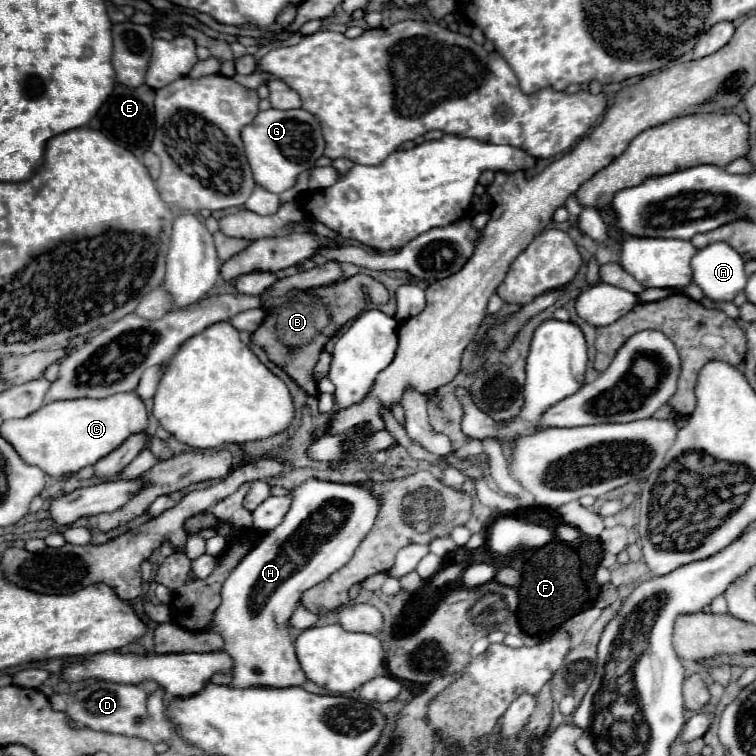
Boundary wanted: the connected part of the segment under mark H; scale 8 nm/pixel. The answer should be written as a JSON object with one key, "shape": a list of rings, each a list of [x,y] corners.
{"shape":[[[308,480],[294,488],[294,502],[284,522],[274,528],[226,578],[222,588],[222,604],[214,614],[210,632],[224,636],[224,650],[234,658],[234,678],[230,686],[268,686],[268,688],[290,688],[302,686],[308,678],[304,676],[300,662],[294,652],[294,644],[288,634],[288,618],[300,602],[300,594],[322,580],[326,580],[334,570],[342,568],[352,556],[362,538],[372,528],[378,514],[378,500],[366,488],[350,484],[330,484]]]}

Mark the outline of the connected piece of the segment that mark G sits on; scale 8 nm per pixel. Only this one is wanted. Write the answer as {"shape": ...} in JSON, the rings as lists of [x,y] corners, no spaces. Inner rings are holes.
{"shape":[[[266,110],[258,112],[252,124],[242,130],[244,150],[252,168],[256,184],[262,188],[282,194],[292,188],[298,174],[310,170],[316,160],[324,154],[324,138],[318,120],[306,110]]]}

